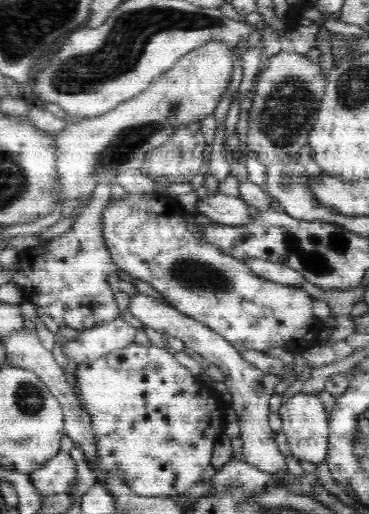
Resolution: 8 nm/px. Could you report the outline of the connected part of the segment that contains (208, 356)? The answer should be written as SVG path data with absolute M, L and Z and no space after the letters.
M143 293L132 294L129 298L129 311L132 316L144 323L144 326L181 339L186 347L198 352L207 364L214 364L222 368L222 371L225 372L224 383L233 396L231 400L232 411L235 411L239 418L240 437L243 442L241 459L271 475L278 474L278 472L284 473L286 471L286 458L278 450L278 445L273 437L274 432L268 425L268 414L271 412L268 406L271 404L276 386L285 379L278 375L262 372L256 366L252 366L241 357L239 350L234 348L225 338L222 338L208 326L185 316L168 303Z

